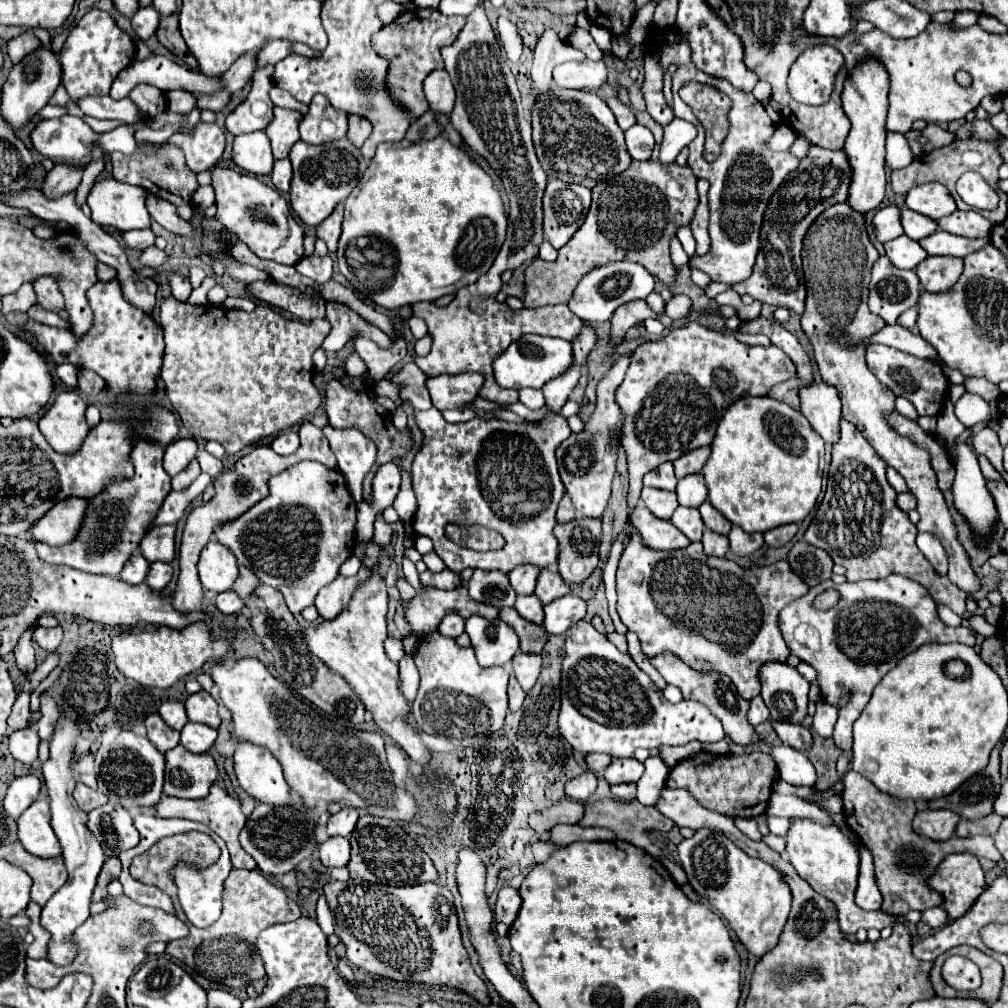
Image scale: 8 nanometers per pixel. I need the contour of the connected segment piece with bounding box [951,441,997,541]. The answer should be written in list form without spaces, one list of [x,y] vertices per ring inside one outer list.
[[[953,443],[955,449],[955,481],[953,497],[957,511],[973,525],[975,539],[983,541],[997,521],[997,509],[993,497],[985,487],[985,477],[981,475],[977,455],[967,443]]]

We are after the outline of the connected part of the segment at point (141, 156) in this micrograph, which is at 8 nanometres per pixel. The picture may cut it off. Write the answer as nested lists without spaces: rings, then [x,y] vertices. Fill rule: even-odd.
[[[145,141],[137,143],[137,149],[131,155],[125,153],[111,153],[111,165],[113,165],[113,175],[127,175],[127,183],[131,185],[145,185],[145,187],[159,187],[163,191],[169,191],[171,203],[177,207],[177,213],[181,219],[191,221],[195,207],[193,207],[193,193],[199,189],[197,183],[197,173],[193,173],[183,157],[183,151],[173,145],[173,143],[163,143],[163,145],[153,145],[153,155],[145,155],[143,147],[149,145]],[[167,159],[171,159],[171,167],[167,165]]]

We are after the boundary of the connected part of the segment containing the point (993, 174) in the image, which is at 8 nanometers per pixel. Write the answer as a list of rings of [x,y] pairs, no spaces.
[[[957,139],[953,141],[951,145],[947,147],[941,147],[941,149],[935,149],[931,151],[929,155],[923,155],[923,157],[915,157],[911,161],[911,165],[907,165],[905,169],[899,169],[899,171],[893,171],[891,173],[891,185],[893,185],[893,191],[895,193],[901,193],[905,195],[909,189],[913,189],[915,185],[921,185],[921,183],[927,183],[927,181],[939,181],[943,183],[949,193],[953,195],[955,203],[957,203],[957,209],[963,209],[963,201],[961,197],[957,195],[955,191],[955,183],[957,179],[961,177],[961,173],[965,171],[977,171],[977,173],[987,173],[987,177],[983,175],[986,181],[991,186],[997,186],[999,180],[998,169],[999,165],[1003,163],[1003,157],[999,153],[999,147],[995,141],[983,141],[983,139]]]

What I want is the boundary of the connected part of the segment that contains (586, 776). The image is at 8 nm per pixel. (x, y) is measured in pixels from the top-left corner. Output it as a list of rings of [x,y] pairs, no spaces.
[[[585,771],[565,783],[567,797],[575,801],[587,801],[595,793],[595,789],[597,789],[597,777],[591,771]]]

